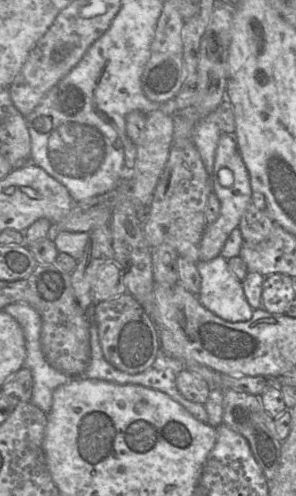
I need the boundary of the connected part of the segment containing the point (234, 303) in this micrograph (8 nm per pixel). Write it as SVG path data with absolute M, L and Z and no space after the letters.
M218 255L209 261L199 261L196 265L201 277L198 299L206 309L229 322L251 319L254 309L245 297L241 281L232 273L223 256Z

